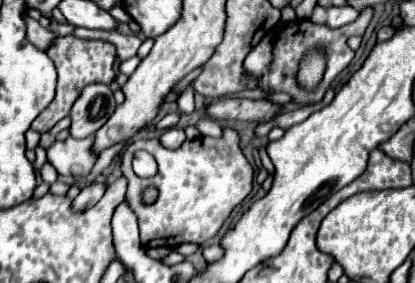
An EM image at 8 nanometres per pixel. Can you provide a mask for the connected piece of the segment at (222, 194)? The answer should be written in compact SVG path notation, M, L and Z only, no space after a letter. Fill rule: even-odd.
M223 127L223 135L219 139L197 137L193 141L185 141L175 151L161 147L159 139L133 141L125 147L121 157L121 171L129 181L127 203L139 217L143 247L179 247L181 243L205 245L219 233L231 211L251 193L255 177L251 163L239 147L239 133L231 127ZM139 149L149 151L159 165L157 175L151 179L139 179L131 169L133 155ZM147 187L153 187L159 193L153 203L143 201L143 191Z

